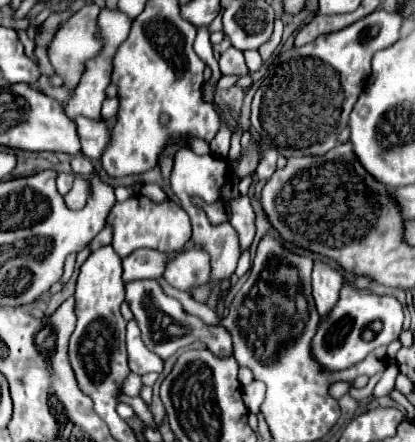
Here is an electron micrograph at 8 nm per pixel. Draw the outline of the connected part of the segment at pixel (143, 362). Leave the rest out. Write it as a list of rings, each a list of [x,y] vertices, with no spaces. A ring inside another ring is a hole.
[[[134,320],[128,322],[126,330],[126,350],[128,350],[128,366],[136,374],[146,374],[146,372],[162,372],[162,360],[156,354],[150,354],[146,350],[144,342],[140,340],[140,330]]]

